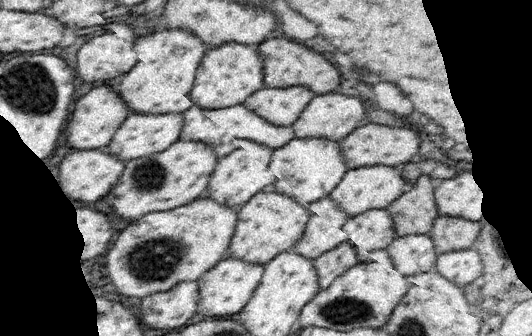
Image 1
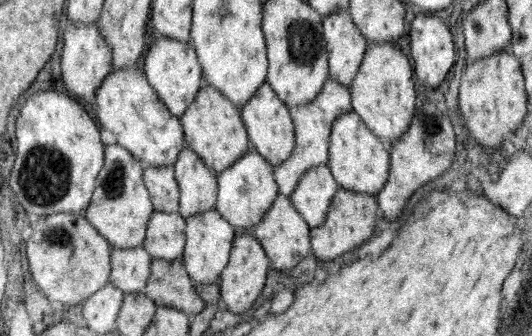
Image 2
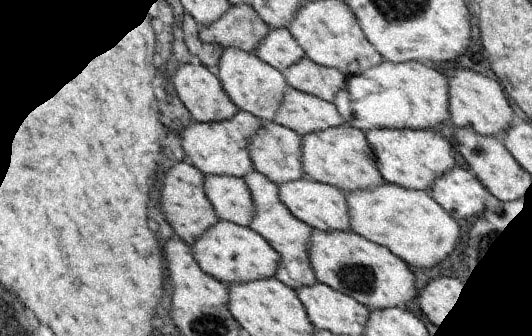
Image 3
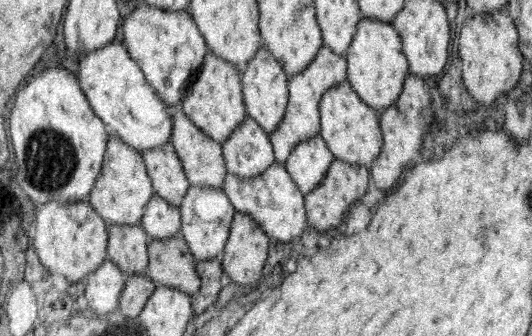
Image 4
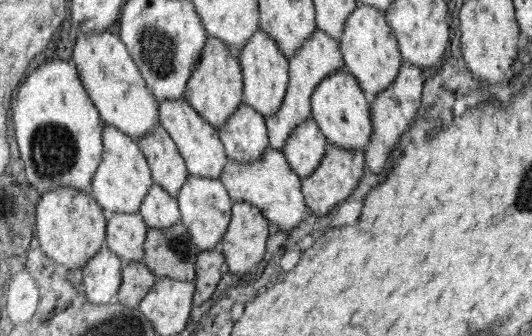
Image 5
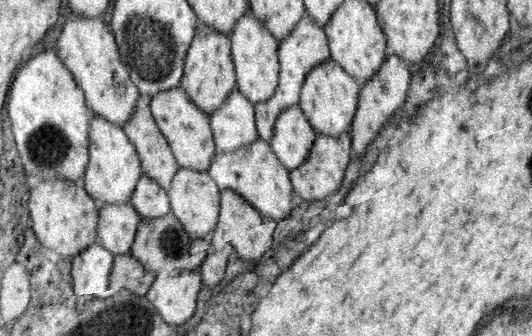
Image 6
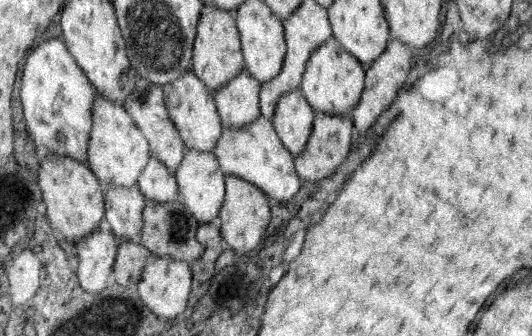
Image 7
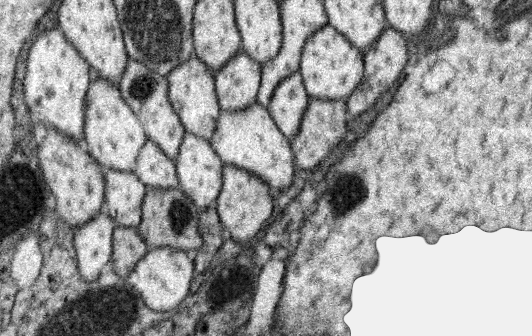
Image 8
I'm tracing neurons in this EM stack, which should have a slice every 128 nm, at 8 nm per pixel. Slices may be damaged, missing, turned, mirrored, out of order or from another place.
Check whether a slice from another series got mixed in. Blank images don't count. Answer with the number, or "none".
none

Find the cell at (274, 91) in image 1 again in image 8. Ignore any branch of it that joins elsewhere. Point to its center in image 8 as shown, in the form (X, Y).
(289, 103)

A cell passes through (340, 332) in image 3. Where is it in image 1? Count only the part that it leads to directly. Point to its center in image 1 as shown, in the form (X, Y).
(140, 133)

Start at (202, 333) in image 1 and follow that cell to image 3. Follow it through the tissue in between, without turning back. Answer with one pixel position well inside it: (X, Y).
(499, 175)

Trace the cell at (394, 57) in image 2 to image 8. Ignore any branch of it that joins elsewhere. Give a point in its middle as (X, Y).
(353, 1)

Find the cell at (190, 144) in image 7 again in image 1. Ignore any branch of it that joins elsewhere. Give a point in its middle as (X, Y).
(326, 229)

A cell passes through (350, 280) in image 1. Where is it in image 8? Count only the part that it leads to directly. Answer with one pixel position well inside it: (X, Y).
(114, 137)

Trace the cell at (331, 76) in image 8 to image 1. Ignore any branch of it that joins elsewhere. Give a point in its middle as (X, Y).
(225, 76)

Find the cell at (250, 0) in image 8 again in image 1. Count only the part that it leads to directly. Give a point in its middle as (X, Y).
(243, 171)

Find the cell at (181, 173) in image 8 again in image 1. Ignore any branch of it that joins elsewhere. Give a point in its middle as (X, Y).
(361, 189)

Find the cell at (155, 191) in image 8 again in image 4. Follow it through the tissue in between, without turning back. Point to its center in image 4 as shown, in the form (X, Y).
(171, 262)

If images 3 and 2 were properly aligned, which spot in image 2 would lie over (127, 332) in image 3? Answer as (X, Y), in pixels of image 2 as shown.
(481, 181)

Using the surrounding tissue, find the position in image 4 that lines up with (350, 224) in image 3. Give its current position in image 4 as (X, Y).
(261, 67)

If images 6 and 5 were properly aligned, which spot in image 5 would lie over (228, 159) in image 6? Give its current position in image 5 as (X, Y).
(236, 156)

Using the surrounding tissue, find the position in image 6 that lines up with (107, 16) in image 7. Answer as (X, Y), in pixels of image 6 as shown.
(99, 19)

